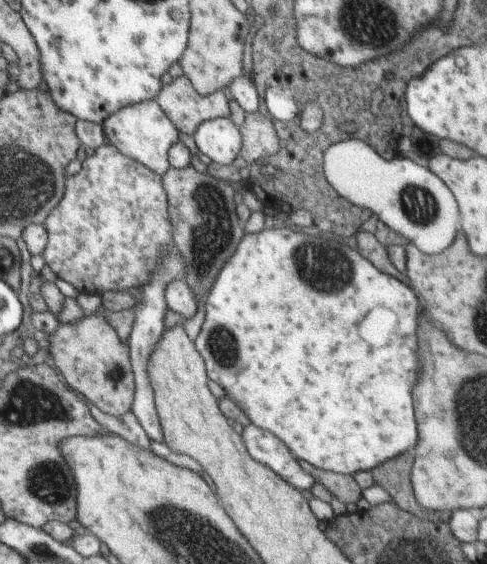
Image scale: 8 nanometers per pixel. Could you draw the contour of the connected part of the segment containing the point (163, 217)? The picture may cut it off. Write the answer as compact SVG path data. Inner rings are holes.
M112 144L103 145L95 151L95 155L88 157L83 163L83 168L79 173L71 177L66 177L64 182L64 195L61 202L49 213L47 220L43 223L48 236L48 243L43 251L42 257L48 268L61 280L72 284L79 292L86 294L100 295L106 291L128 290L132 287L142 287L150 278L152 271L158 266L160 257L165 252L173 250L173 227L170 221L168 196L162 185L162 177L150 171L139 161L126 157L118 151Z

